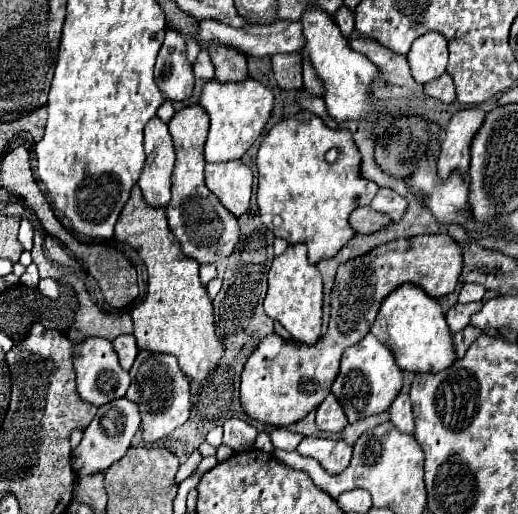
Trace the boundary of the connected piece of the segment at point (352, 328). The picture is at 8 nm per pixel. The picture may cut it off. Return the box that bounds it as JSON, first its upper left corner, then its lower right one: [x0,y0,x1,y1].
[241,233,461,427]

